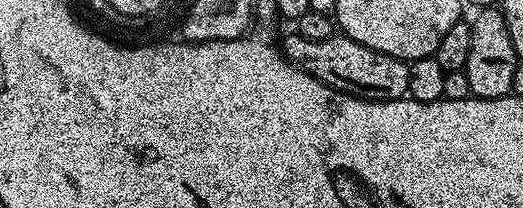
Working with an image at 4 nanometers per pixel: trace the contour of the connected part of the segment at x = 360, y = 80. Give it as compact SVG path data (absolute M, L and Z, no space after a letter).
M291 31L281 48L284 57L298 69L304 69L321 83L339 89L343 93L352 93L354 97L364 97L367 101L399 101L408 96L409 64L393 55L373 51L353 39L334 35L327 39L307 39L300 33Z

